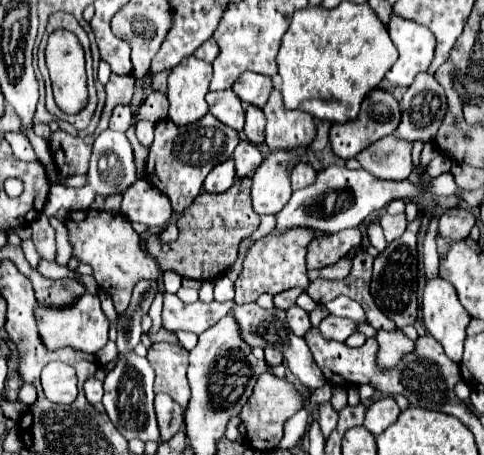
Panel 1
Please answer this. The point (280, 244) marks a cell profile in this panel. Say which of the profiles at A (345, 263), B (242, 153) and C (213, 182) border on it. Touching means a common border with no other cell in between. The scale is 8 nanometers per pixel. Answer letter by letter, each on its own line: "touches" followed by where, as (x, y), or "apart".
A: touches (307, 275)
B: apart
C: apart

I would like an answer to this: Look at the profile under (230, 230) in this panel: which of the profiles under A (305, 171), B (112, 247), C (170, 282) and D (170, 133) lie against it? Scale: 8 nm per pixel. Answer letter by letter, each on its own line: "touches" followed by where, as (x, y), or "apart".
A: apart
B: touches (152, 257)
C: touches (174, 272)
D: touches (191, 203)

